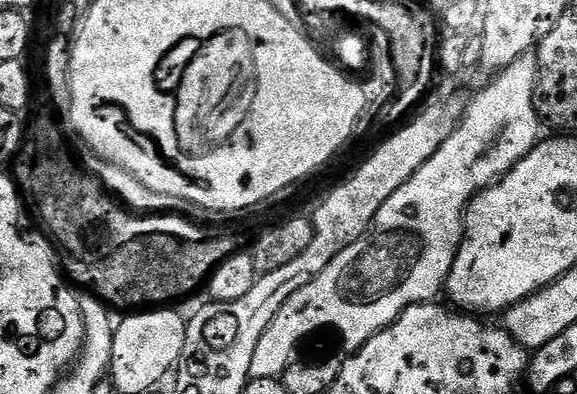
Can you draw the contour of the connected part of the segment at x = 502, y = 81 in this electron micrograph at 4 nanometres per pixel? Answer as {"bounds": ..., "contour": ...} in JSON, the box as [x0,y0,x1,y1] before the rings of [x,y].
{"bounds":[250,52,540,378],"contour":[[[533,52],[520,55],[520,59],[516,59],[491,81],[494,82],[484,86],[471,99],[470,105],[468,101],[462,120],[455,125],[444,147],[440,147],[440,151],[436,151],[436,155],[432,155],[432,159],[428,159],[428,163],[424,163],[424,167],[420,167],[420,171],[416,171],[416,175],[412,175],[412,179],[408,179],[408,183],[404,183],[404,187],[400,187],[396,195],[384,203],[384,207],[380,207],[370,230],[356,239],[356,243],[344,247],[344,251],[340,251],[340,255],[336,255],[336,259],[332,259],[332,263],[328,263],[320,275],[300,287],[300,291],[296,291],[296,295],[292,295],[288,303],[280,307],[276,319],[272,319],[264,335],[260,335],[260,343],[256,344],[250,377],[281,378],[282,372],[295,356],[294,348],[298,341],[317,329],[335,325],[342,333],[359,333],[362,339],[373,337],[381,329],[389,327],[409,305],[433,302],[437,298],[434,296],[443,292],[454,256],[462,244],[466,206],[477,193],[494,184],[517,161],[524,159],[524,155],[528,155],[540,140],[540,118],[534,109],[534,95],[538,87],[537,56]]]}

